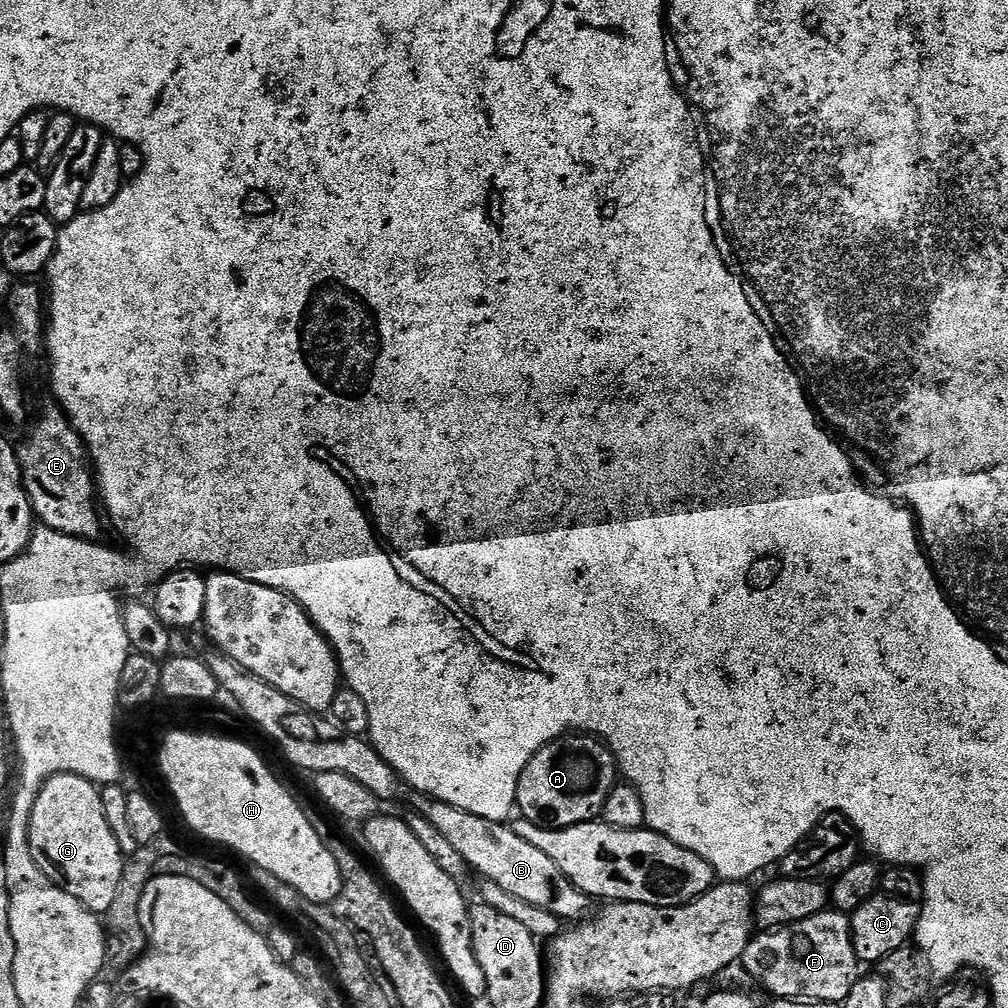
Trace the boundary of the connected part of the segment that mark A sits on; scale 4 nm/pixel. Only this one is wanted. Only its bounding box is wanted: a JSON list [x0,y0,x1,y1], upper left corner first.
[516,734,618,830]

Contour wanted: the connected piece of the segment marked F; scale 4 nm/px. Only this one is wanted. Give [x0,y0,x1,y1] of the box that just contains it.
[742,910,861,1005]

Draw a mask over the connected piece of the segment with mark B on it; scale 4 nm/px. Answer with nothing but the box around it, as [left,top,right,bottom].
[416,794,590,922]

